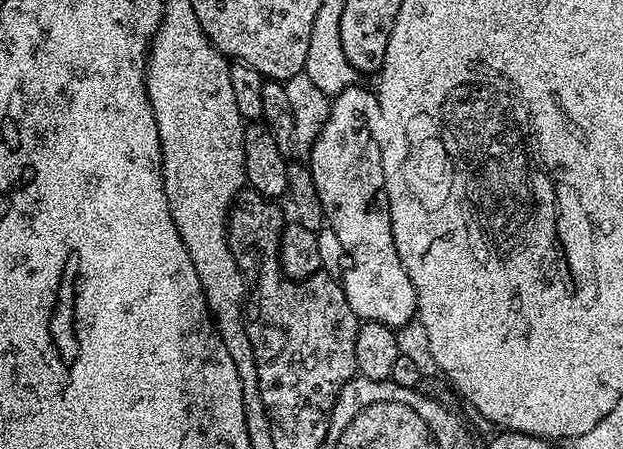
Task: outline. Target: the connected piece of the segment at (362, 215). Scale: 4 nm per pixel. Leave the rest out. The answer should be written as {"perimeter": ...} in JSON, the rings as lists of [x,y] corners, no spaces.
{"perimeter":[[[363,84],[346,88],[341,94],[331,99],[329,118],[313,142],[306,165],[313,174],[314,188],[317,189],[318,200],[324,209],[324,221],[327,229],[336,233],[342,249],[348,253],[348,271],[342,277],[344,295],[357,319],[365,322],[377,322],[393,328],[401,328],[408,321],[417,317],[416,293],[414,284],[410,284],[410,276],[402,264],[394,244],[394,232],[388,207],[388,193],[384,187],[382,172],[382,152],[380,151],[380,125],[382,124],[382,108],[378,104],[375,93]]]}

